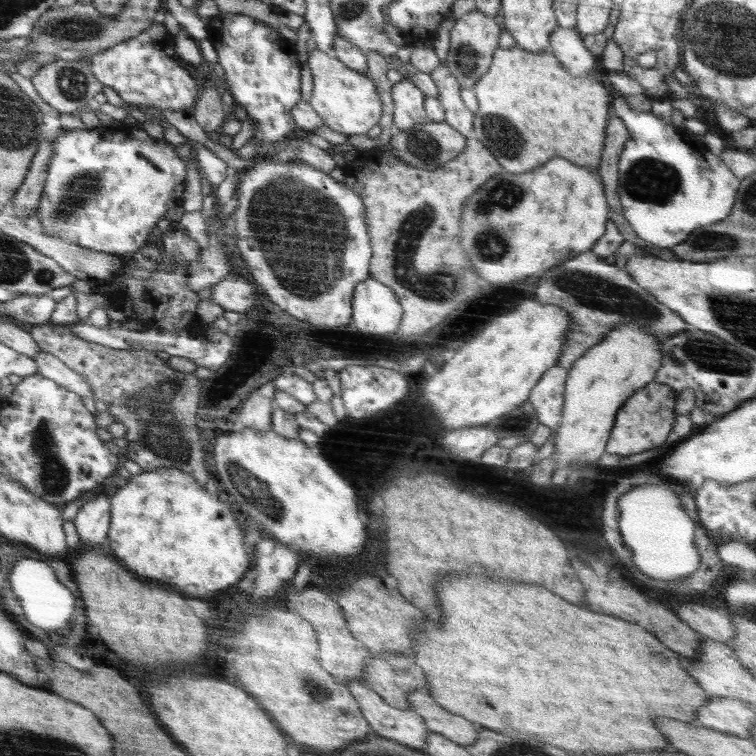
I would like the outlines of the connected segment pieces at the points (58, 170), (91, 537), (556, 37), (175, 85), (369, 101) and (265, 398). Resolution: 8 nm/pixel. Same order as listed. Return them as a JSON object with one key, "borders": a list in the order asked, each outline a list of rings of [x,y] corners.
{"borders":[[[[94,128],[94,129],[74,129],[72,131],[62,131],[62,135],[58,135],[52,143],[54,148],[54,155],[50,158],[48,165],[48,176],[46,183],[44,183],[43,192],[40,196],[40,202],[37,208],[38,221],[42,234],[46,236],[54,236],[60,240],[68,240],[72,244],[77,244],[82,248],[88,250],[96,250],[98,252],[105,252],[108,254],[124,255],[130,252],[136,252],[144,247],[151,232],[157,231],[158,222],[166,218],[166,212],[176,208],[180,205],[185,192],[186,181],[186,165],[175,151],[172,144],[167,144],[164,136],[156,139],[149,136],[144,130],[133,130],[129,132],[116,132],[108,128]]],[[[106,494],[84,502],[73,518],[80,547],[104,544],[110,527],[110,498]]],[[[557,27],[550,34],[546,52],[551,53],[572,76],[588,76],[596,68],[597,57],[584,47],[582,35],[576,29]]],[[[162,24],[150,26],[125,42],[94,55],[91,60],[92,74],[103,86],[115,90],[124,102],[136,104],[149,122],[162,125],[162,110],[191,112],[197,102],[199,85],[180,65],[181,60],[175,54],[175,38]]],[[[311,46],[307,60],[313,78],[313,92],[310,96],[310,106],[322,117],[322,121],[332,130],[345,135],[366,137],[370,128],[379,124],[382,118],[382,100],[376,92],[374,82],[367,74],[360,74],[332,54],[321,52]]],[[[267,390],[251,392],[251,396],[245,401],[242,411],[238,414],[238,424],[244,429],[270,431],[274,408],[273,399]]]]}

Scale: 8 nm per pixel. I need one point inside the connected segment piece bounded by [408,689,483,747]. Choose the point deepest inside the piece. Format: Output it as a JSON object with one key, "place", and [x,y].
{"place":[457,729]}

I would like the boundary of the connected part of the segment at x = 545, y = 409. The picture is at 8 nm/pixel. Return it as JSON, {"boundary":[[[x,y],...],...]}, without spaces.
{"boundary":[[[556,364],[549,368],[531,389],[528,402],[536,421],[556,430],[562,415],[568,369]]]}

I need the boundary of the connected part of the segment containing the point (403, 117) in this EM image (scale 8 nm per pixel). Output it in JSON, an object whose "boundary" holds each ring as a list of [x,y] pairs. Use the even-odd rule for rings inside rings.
{"boundary":[[[402,78],[392,85],[391,96],[395,130],[408,130],[429,121],[423,106],[426,96],[410,79]]]}

